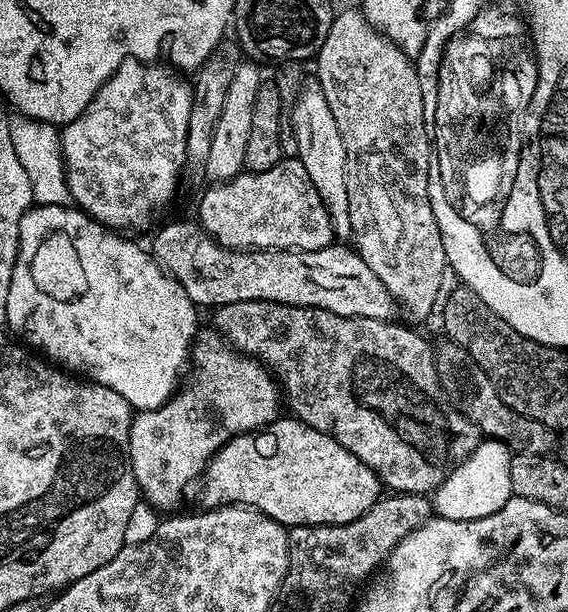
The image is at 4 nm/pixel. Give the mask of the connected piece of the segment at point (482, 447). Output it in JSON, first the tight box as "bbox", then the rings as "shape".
{"bbox":[431,439,514,521],"shape":[[[484,439],[476,446],[475,452],[451,471],[447,480],[434,491],[431,500],[434,513],[443,519],[474,521],[501,510],[514,495],[511,488],[512,455],[504,442]]]}

